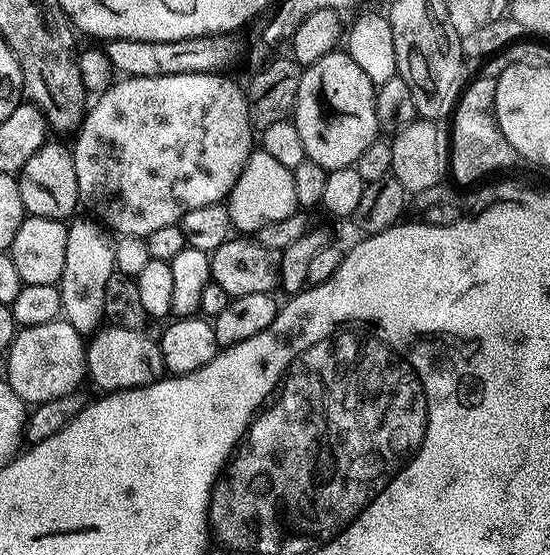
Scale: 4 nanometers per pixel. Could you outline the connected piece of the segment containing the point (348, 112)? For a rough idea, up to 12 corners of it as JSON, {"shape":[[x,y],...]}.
{"shape":[[336,49],[302,68],[307,158],[354,167],[380,138],[376,84]]}

